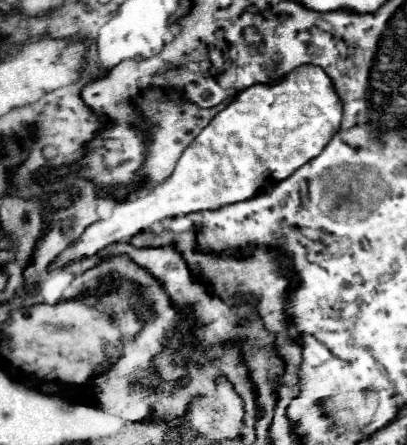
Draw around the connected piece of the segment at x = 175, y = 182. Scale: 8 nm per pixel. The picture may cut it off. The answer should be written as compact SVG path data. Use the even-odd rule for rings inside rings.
M300 65L276 83L256 83L242 89L186 147L176 169L164 183L144 189L132 201L116 203L112 215L90 225L52 267L64 267L74 259L90 257L114 241L130 239L150 229L162 219L220 209L262 193L320 155L340 129L340 121L342 99L318 65Z

